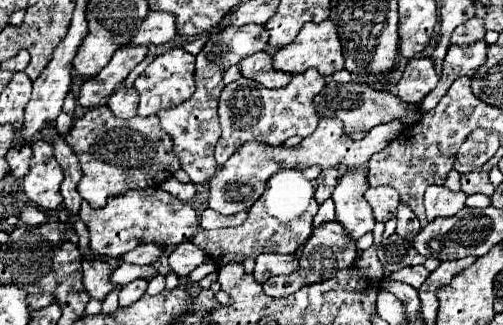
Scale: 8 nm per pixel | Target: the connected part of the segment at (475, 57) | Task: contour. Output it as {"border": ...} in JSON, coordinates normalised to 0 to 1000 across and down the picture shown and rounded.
{"border":[[[948,123],[940,135],[928,142],[893,142],[889,178],[881,191],[881,234],[869,258],[869,271],[861,283],[853,283],[837,326],[837,345],[853,345],[857,332],[865,332],[873,320],[873,308],[885,295],[885,283],[893,277],[893,265],[901,258],[901,246],[909,246],[909,234],[932,234],[940,228],[940,215],[948,215],[956,197],[964,197],[964,172],[968,166],[968,129],[964,123]]]}

